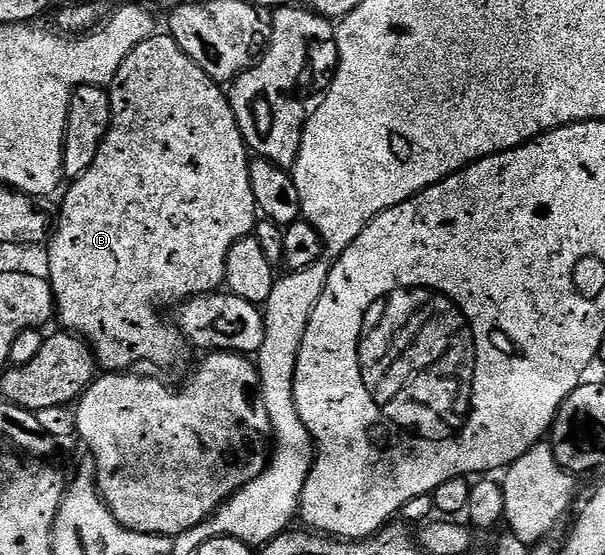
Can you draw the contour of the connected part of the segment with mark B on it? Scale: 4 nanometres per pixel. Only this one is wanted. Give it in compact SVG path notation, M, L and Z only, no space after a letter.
M158 32L153 37L143 40L127 60L119 68L115 80L108 87L111 100L111 128L95 156L95 164L87 168L79 177L68 183L69 191L59 206L59 217L55 229L48 239L49 271L47 277L53 286L53 298L57 301L56 321L62 322L66 331L85 339L89 344L93 357L100 369L105 372L129 372L140 362L158 362L161 366L169 366L177 358L183 347L183 335L176 325L168 326L161 315L164 306L176 307L191 298L212 294L222 289L227 268L227 256L231 248L239 240L250 237L259 221L259 211L255 204L255 196L251 192L249 179L250 151L247 149L243 136L239 132L239 124L235 120L235 112L231 108L228 97L222 87L214 82L172 36Z

